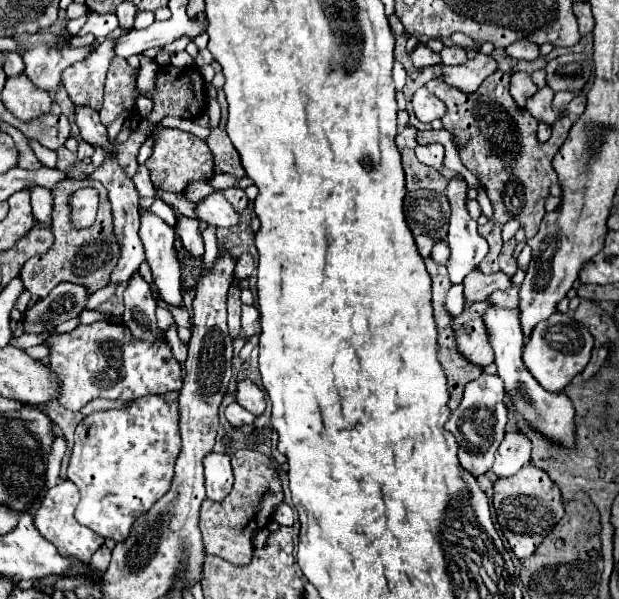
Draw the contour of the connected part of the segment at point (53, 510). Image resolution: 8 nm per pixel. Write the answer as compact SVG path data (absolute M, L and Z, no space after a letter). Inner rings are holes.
M60 480L54 488L48 490L40 510L36 512L34 516L34 526L38 528L38 532L48 540L52 542L62 556L76 556L80 558L82 562L90 562L92 554L104 544L104 538L98 536L96 532L92 532L90 528L82 526L76 522L74 518L74 510L76 510L76 504L78 504L78 490L76 490L76 484L70 482L70 480Z

